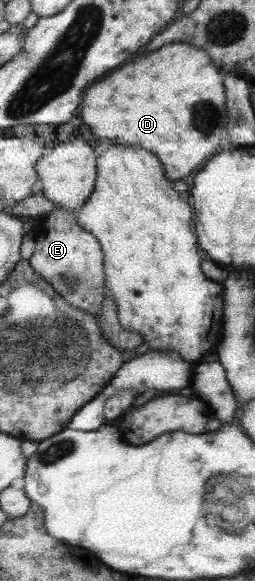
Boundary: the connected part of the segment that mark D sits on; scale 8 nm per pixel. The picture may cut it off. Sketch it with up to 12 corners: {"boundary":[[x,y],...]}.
{"boundary":[[169,43],[91,84],[93,136],[186,179],[219,146],[223,85]]}

